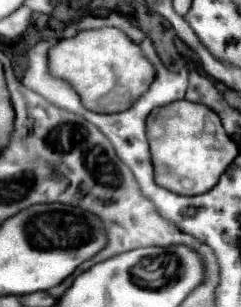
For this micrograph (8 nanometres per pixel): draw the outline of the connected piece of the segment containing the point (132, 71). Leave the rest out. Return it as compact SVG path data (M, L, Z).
M118 28L82 30L72 38L58 40L48 50L48 72L72 86L92 112L126 110L154 80L154 66L142 56L140 48Z

